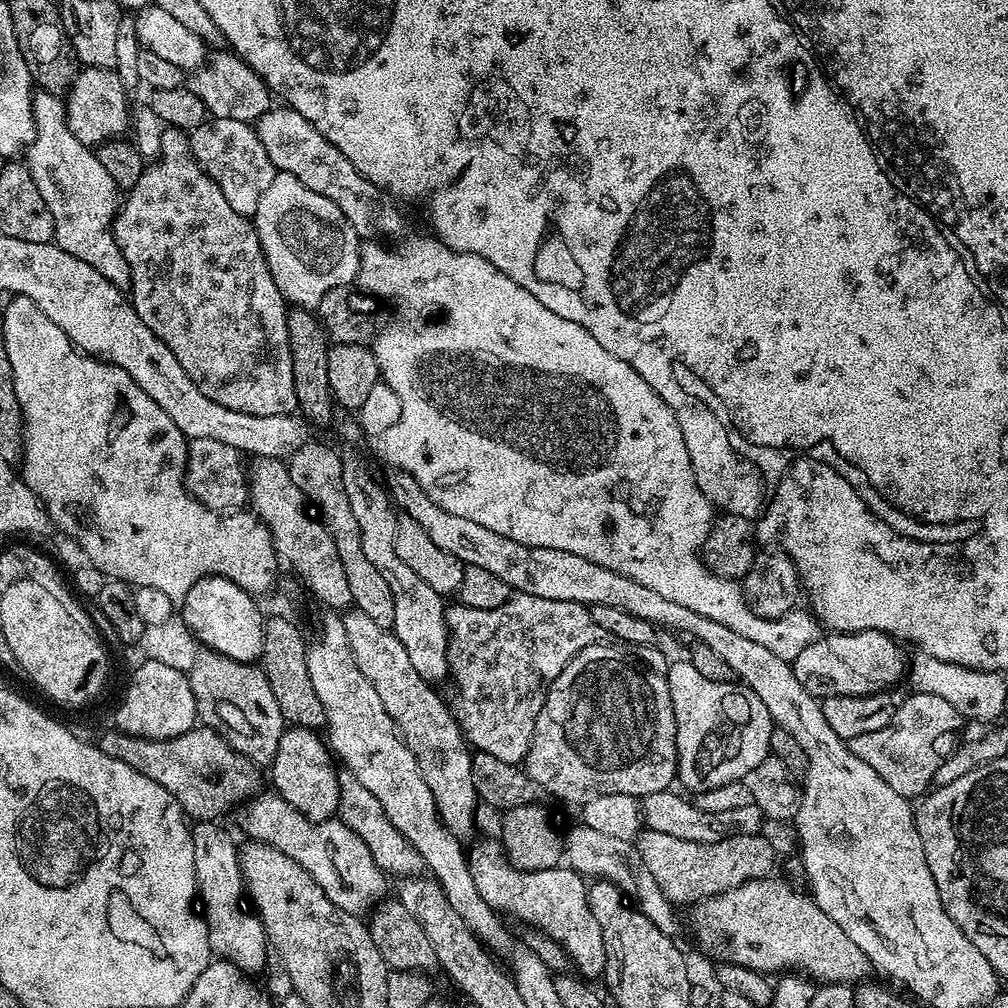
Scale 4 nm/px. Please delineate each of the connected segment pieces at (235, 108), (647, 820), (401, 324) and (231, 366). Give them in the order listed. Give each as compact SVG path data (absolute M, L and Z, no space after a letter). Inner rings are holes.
M216 50L207 57L203 68L195 73L194 91L202 98L208 116L212 118L234 118L234 122L252 124L259 116L266 114L273 107L274 96L268 91L264 79L241 60L231 50ZM224 51L224 52L220 52Z
M676 790L659 792L643 797L640 815L644 828L658 830L661 834L671 834L674 838L686 838L686 842L722 842L727 836L754 836L766 824L762 810L754 803L740 807L738 810L725 810L718 814L706 814L706 810L698 810L691 799L683 800Z
M435 238L412 240L408 245L398 245L396 249L387 248L384 244L387 243L361 243L360 269L354 284L362 291L373 292L378 299L392 303L392 317L382 324L370 345L380 367L381 381L388 384L390 390L398 394L398 402L402 402L398 422L394 422L394 426L390 426L390 430L378 438L381 458L392 464L388 466L412 476L424 493L438 506L442 506L442 510L450 510L450 514L468 512L474 522L503 534L514 544L566 550L590 562L598 562L598 566L606 566L606 570L614 570L614 574L622 574L638 582L638 586L647 586L662 594L662 598L679 602L681 606L694 610L694 614L702 614L702 618L720 622L722 626L734 630L734 634L742 634L742 638L750 638L750 642L766 646L766 650L778 654L778 658L783 660L791 662L798 658L801 650L821 635L821 625L808 610L793 610L782 614L777 620L767 620L754 614L754 610L750 610L744 601L743 587L737 581L722 578L706 567L701 552L712 529L714 505L708 501L706 494L702 494L694 478L690 454L686 450L686 438L682 438L682 426L678 426L674 410L670 410L670 406L658 398L642 374L622 362L622 358L614 358L610 350L602 350L590 330L582 330L578 322L570 322L570 318L558 318L554 310L546 310L546 306L542 306L542 302L538 302L530 290L522 290L518 282L506 278L506 274L502 274L498 266L486 262L486 258L469 252L455 252Z
M165 127L162 134L162 146L160 155L155 161L149 163L144 169L142 178L133 188L127 189L128 201L123 201L122 207L116 213L116 221L112 224L112 233L126 258L126 262L132 271L132 282L130 285L130 299L138 318L158 334L170 350L174 350L174 358L182 362L182 370L190 374L190 382L206 394L206 398L214 398L218 406L226 406L230 410L249 412L259 416L270 414L282 414L291 416L297 411L296 395L294 394L294 366L290 354L290 338L288 337L288 308L284 295L274 286L274 278L270 274L270 266L266 266L266 258L262 246L258 242L256 225L249 217L238 214L230 202L226 202L226 194L222 194L220 185L200 167L200 163L192 156L192 148L188 144L189 133L183 128Z

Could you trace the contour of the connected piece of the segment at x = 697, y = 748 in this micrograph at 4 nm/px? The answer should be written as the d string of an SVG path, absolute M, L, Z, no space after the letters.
M687 659L669 663L666 673L670 702L676 723L676 775L692 794L712 790L714 786L726 786L726 782L743 780L754 766L758 766L770 754L770 734L773 722L770 710L762 706L762 698L739 682L706 682Z

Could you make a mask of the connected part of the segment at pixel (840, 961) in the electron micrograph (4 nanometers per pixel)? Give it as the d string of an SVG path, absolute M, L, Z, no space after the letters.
M769 874L763 880L747 880L734 890L726 890L717 896L698 900L691 905L692 928L696 931L696 940L704 948L724 948L723 959L729 964L746 966L761 974L796 973L803 974L821 985L855 985L869 979L868 972L873 971L872 961L846 938L846 930L820 909L807 891L799 892L791 888L784 880L775 880Z

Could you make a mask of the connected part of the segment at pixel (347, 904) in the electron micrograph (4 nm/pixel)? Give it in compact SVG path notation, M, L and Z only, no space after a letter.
M264 795L253 796L239 809L239 812L241 811L240 824L244 827L249 841L269 844L274 850L294 858L294 862L301 864L314 878L314 882L318 882L318 886L322 886L326 898L330 898L330 902L334 902L334 906L346 910L351 916L363 917L365 913L385 899L384 880L386 881L386 873L376 865L370 850L366 850L366 844L362 842L362 838L358 838L358 834L354 834L354 830L350 830L350 826L346 826L339 818L315 824L313 820L306 818L298 810L294 810L294 806L290 806L290 802L286 802L280 796Z

